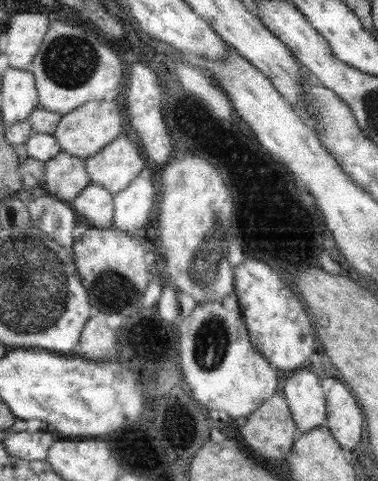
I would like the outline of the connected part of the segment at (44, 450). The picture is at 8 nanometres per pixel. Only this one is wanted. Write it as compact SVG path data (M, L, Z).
M49 429L31 432L9 432L3 443L9 453L25 460L45 460L49 454L49 448L55 442L55 436Z

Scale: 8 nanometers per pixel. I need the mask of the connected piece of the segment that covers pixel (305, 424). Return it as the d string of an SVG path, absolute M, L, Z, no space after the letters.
M299 370L283 386L291 419L301 433L319 426L325 418L325 399L318 379L318 372Z

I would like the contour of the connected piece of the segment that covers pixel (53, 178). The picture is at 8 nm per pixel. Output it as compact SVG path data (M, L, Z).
M63 151L46 163L45 176L42 185L48 194L67 202L75 201L92 184L86 160Z

